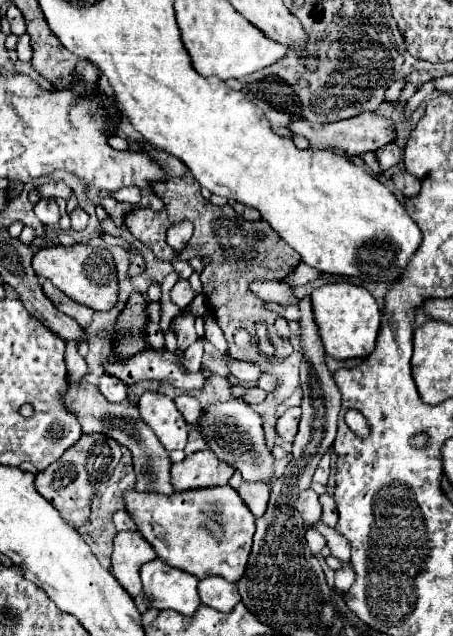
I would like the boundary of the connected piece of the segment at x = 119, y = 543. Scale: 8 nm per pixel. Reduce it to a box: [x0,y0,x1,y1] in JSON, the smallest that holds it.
[111,531,157,597]

